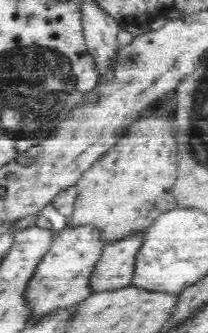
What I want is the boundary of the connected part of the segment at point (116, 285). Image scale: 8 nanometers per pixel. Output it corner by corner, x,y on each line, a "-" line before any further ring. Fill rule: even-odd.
138,234
105,247
90,280
92,294
121,290
130,286
134,263
142,241
143,235

